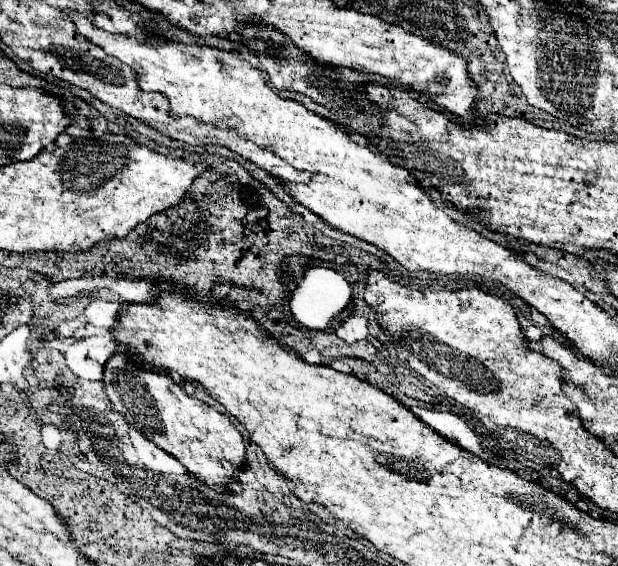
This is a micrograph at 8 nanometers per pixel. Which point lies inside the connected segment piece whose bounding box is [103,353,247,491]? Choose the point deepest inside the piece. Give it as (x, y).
(204, 441)

